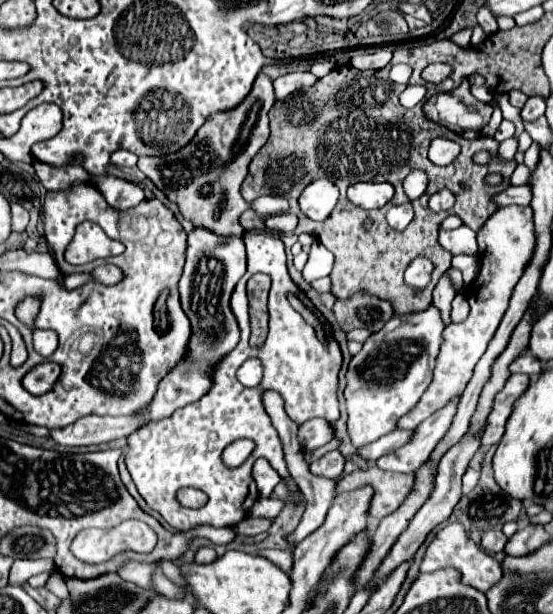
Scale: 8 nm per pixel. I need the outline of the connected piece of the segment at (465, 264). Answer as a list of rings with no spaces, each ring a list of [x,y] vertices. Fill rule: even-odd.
[[[453,256],[453,268],[463,272],[463,280],[469,286],[471,280],[479,274],[479,260],[475,256]]]

